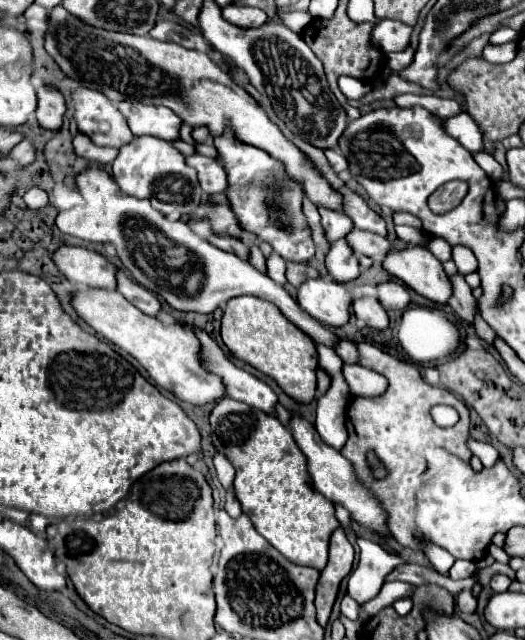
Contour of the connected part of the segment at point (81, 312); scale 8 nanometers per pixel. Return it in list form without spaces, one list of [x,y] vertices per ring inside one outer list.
[[[104,288],[76,290],[72,296],[72,308],[100,336],[104,336],[106,340],[128,352],[132,358],[136,358],[146,368],[150,378],[160,388],[172,392],[176,398],[196,406],[224,398],[224,388],[220,388],[220,378],[200,368],[200,358],[198,358],[200,342],[196,340],[190,328],[184,328],[180,324],[164,326],[156,316],[140,312],[134,304],[124,300],[124,296],[120,296],[120,292],[116,290],[104,290]]]

